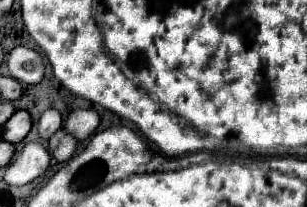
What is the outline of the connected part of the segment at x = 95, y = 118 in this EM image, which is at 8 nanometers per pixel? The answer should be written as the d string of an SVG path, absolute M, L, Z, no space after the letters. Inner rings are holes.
M75 109L69 113L63 129L79 141L85 141L95 133L99 125L99 113L95 109Z

